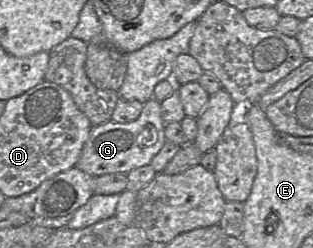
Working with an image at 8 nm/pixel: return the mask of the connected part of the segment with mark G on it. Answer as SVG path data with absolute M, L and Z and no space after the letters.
M151 98L144 103L141 114L134 121L117 123L109 120L93 126L75 166L92 176L127 174L133 169L149 165L165 142L165 122L161 115L161 104L155 98Z

